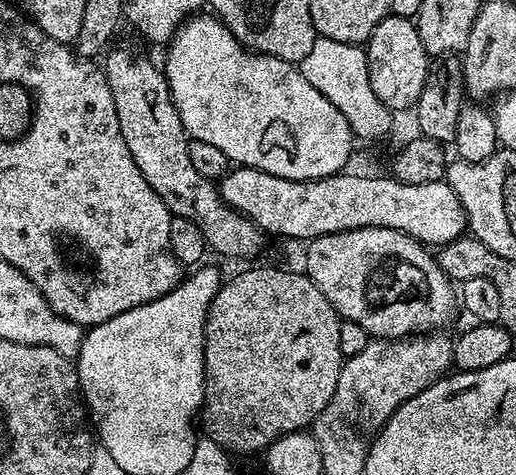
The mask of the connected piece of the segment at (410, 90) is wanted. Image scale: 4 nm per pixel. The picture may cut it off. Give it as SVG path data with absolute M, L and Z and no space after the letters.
M385 16L378 26L374 26L372 36L366 42L366 51L370 90L378 94L378 102L396 114L400 114L403 108L411 109L418 102L430 71L430 57L422 46L415 23L407 16Z

